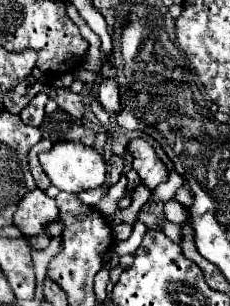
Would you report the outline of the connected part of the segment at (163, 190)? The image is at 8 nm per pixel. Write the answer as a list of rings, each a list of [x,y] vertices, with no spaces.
[[[171,171],[171,173],[169,173],[169,179],[153,191],[153,193],[155,193],[155,199],[159,199],[159,201],[169,201],[179,187],[183,187],[183,177],[179,177],[177,171]]]

